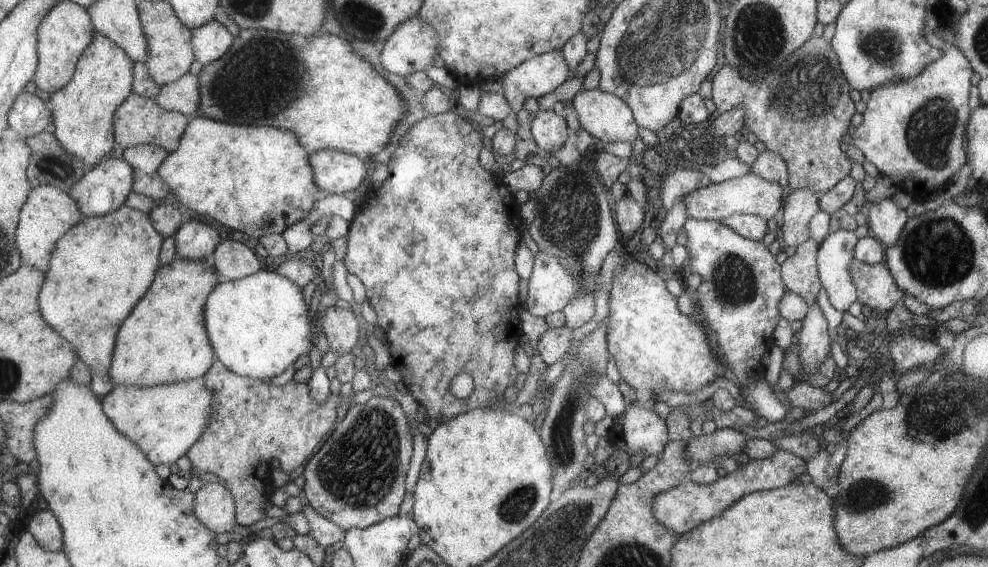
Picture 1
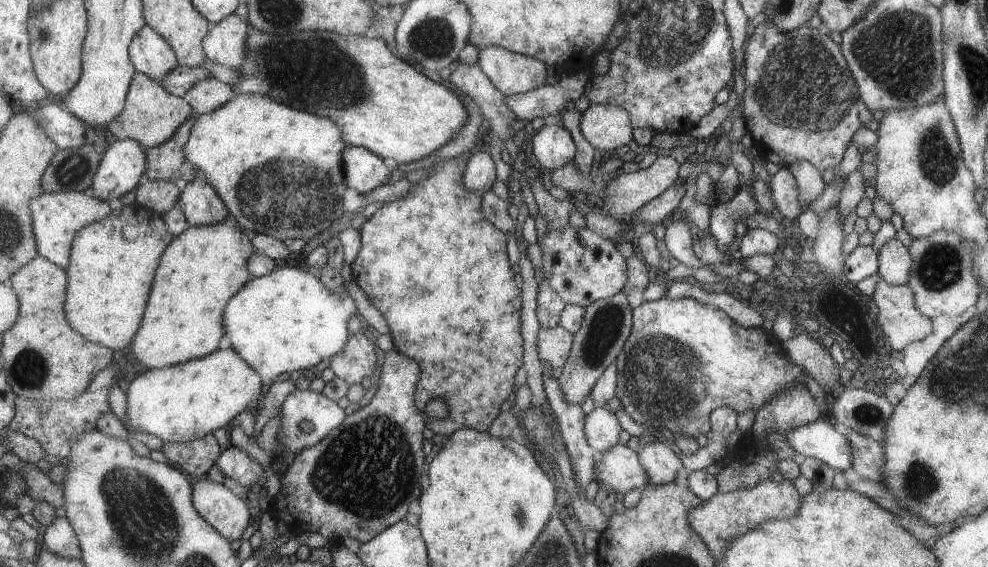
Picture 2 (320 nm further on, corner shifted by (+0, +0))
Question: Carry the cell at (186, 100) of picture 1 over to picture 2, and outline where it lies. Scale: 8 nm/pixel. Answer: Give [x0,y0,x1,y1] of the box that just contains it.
[183,77,235,115]

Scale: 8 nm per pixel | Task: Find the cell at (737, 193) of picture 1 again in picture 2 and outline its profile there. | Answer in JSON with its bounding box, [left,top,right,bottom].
[603,155,680,214]

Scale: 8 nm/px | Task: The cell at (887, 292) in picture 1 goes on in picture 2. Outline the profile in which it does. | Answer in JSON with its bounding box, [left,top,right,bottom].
[872,276,933,355]

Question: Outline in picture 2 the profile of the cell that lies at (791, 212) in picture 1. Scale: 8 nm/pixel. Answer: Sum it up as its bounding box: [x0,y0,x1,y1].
[788,162,826,211]

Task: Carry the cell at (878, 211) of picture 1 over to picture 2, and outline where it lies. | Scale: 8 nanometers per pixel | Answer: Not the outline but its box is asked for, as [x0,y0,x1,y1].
[878,238,913,285]

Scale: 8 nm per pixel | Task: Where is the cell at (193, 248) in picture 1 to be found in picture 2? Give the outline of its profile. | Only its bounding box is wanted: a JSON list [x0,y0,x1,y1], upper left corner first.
[178,175,230,226]

